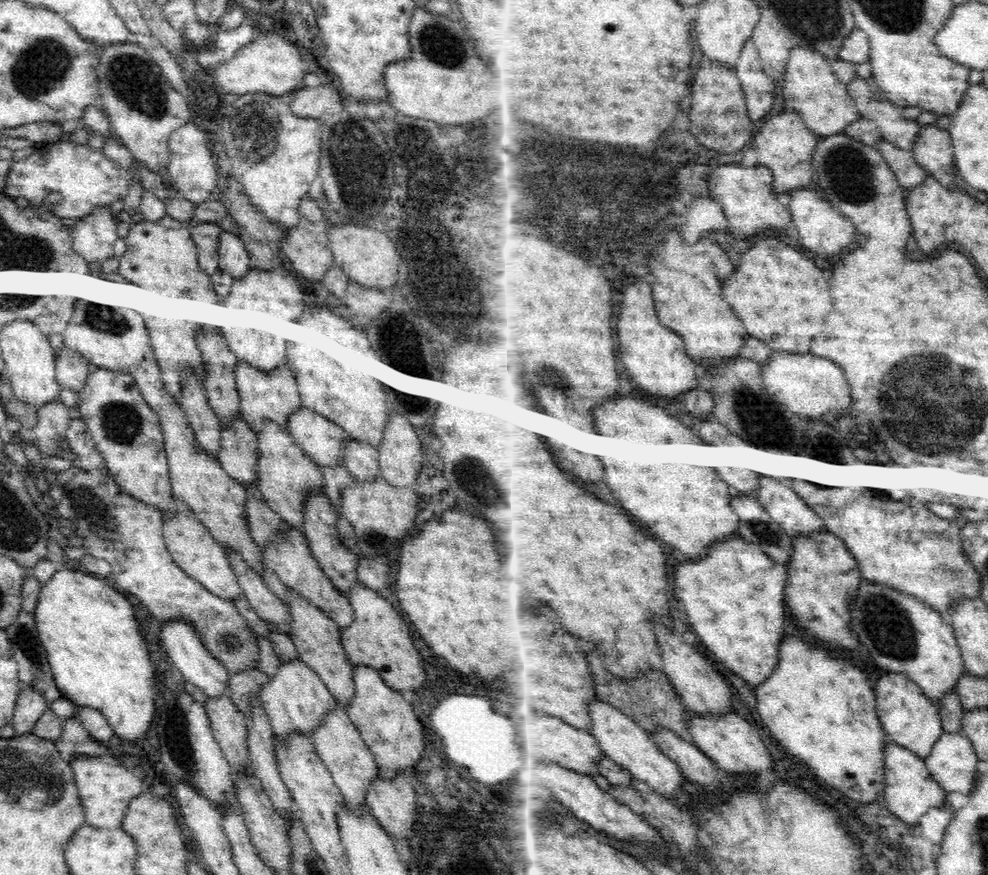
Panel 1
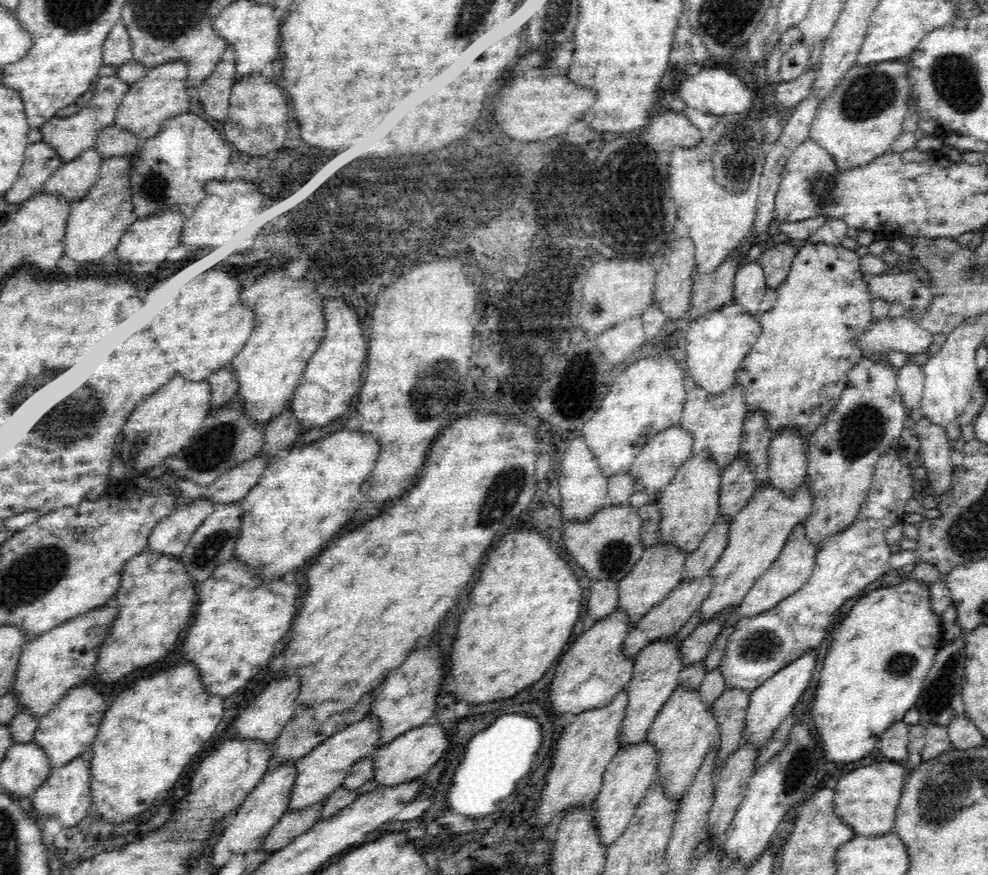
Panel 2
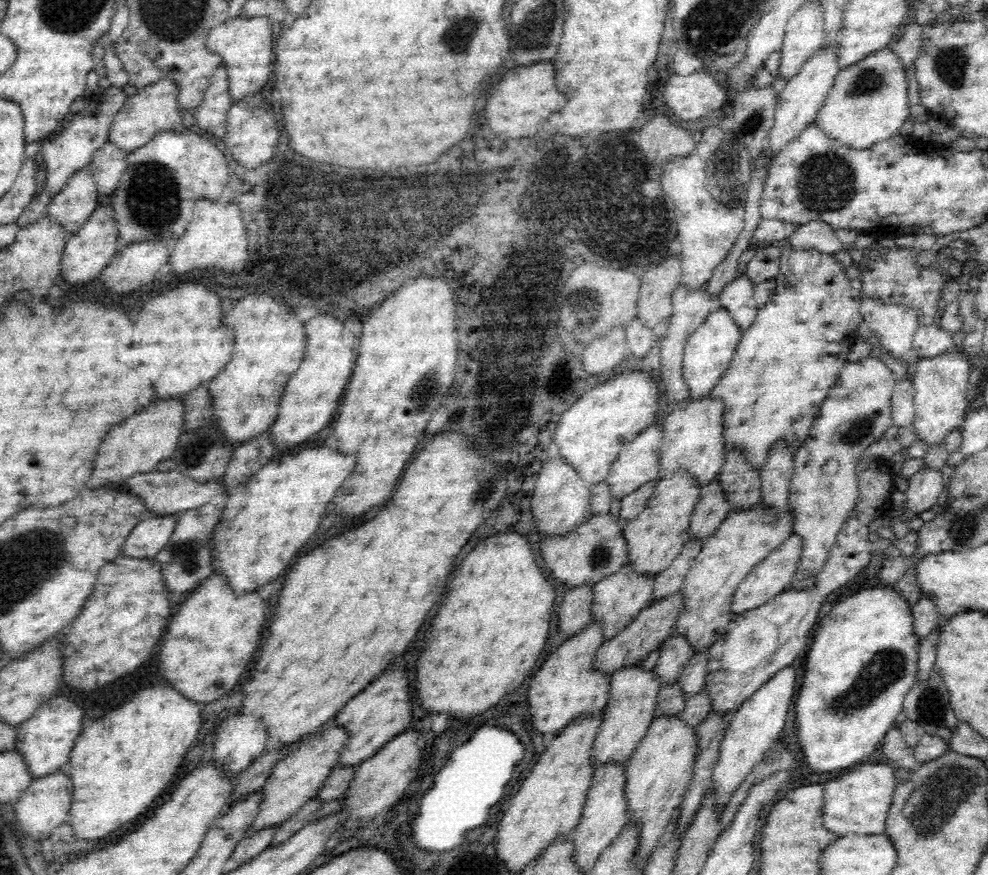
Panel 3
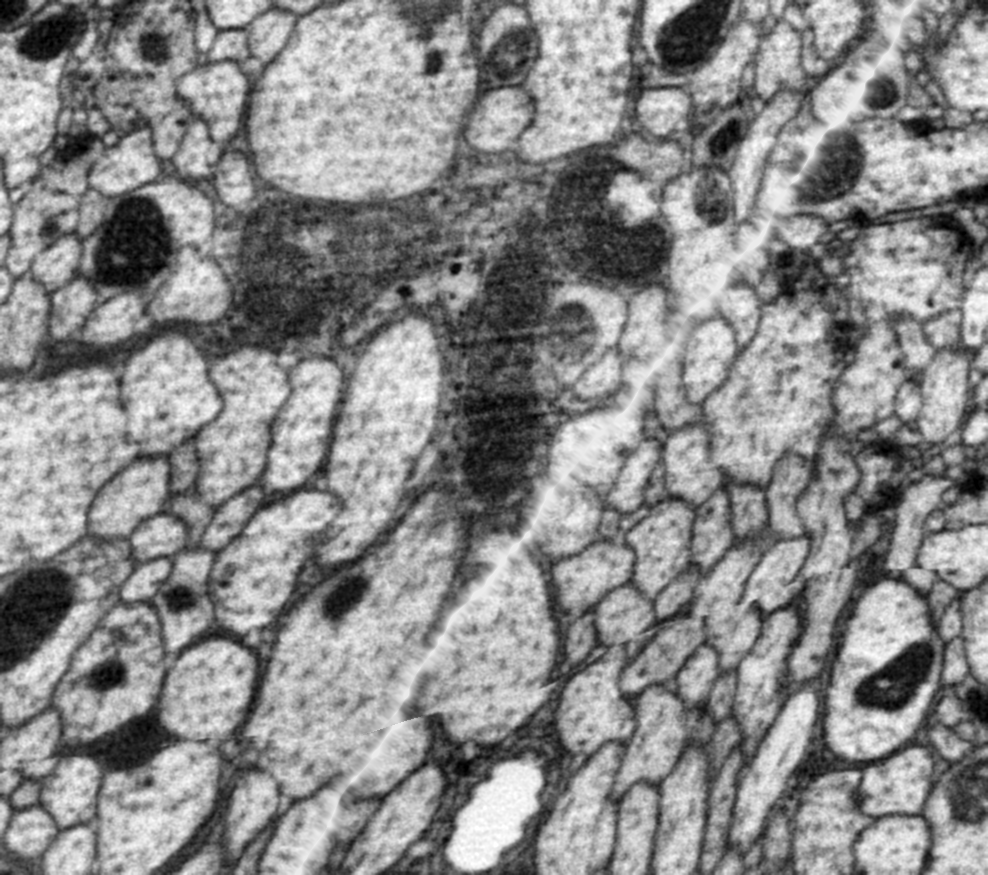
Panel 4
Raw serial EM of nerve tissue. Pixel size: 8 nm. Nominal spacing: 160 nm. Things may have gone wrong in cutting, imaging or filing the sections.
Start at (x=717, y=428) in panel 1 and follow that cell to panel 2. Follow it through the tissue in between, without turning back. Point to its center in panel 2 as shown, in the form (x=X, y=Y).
(x=237, y=483)

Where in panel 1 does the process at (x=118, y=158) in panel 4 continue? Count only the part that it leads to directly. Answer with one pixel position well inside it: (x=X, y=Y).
(x=810, y=88)

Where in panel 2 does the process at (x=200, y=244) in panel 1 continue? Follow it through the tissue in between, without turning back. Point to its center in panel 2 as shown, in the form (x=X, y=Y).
(x=777, y=262)

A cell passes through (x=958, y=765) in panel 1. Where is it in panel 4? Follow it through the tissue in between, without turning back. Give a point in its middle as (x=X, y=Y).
(x=31, y=831)

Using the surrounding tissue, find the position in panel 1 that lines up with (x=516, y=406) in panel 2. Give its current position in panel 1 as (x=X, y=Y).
(x=481, y=386)

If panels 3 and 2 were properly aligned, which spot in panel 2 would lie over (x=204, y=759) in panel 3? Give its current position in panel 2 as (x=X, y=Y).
(x=209, y=765)

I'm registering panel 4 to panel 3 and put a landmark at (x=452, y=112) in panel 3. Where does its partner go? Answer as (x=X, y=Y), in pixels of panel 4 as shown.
(x=439, y=130)

